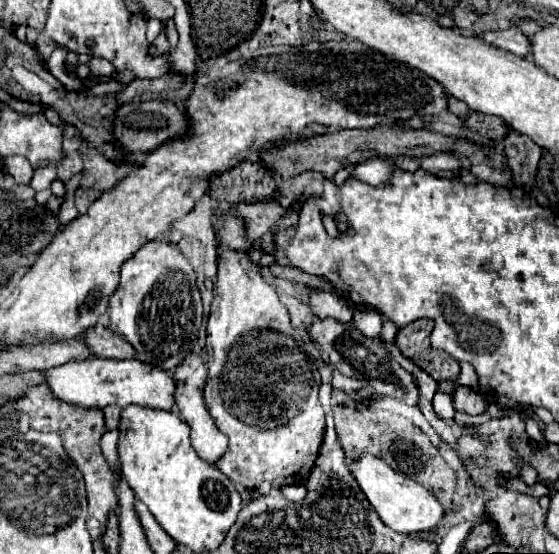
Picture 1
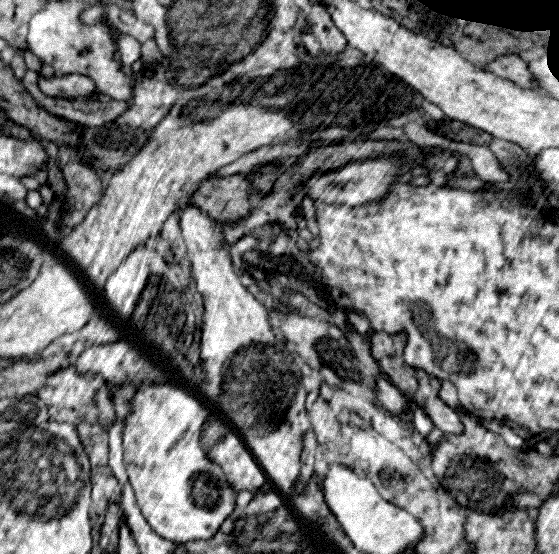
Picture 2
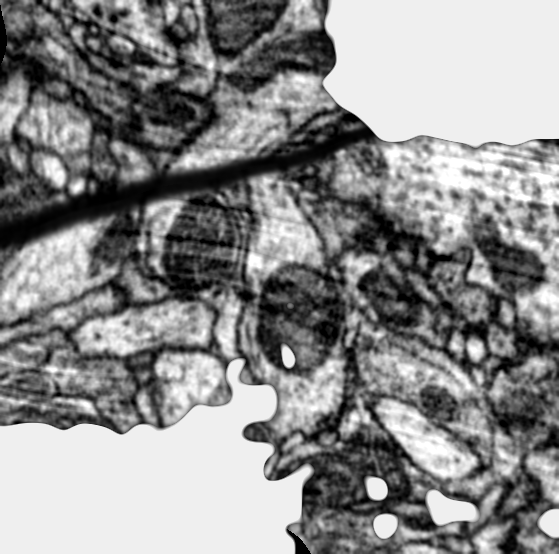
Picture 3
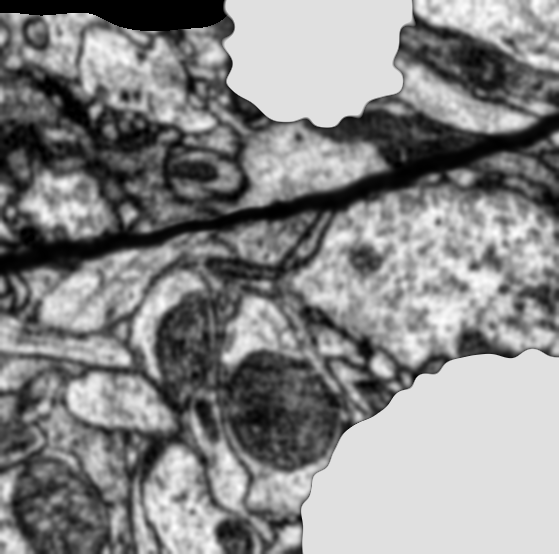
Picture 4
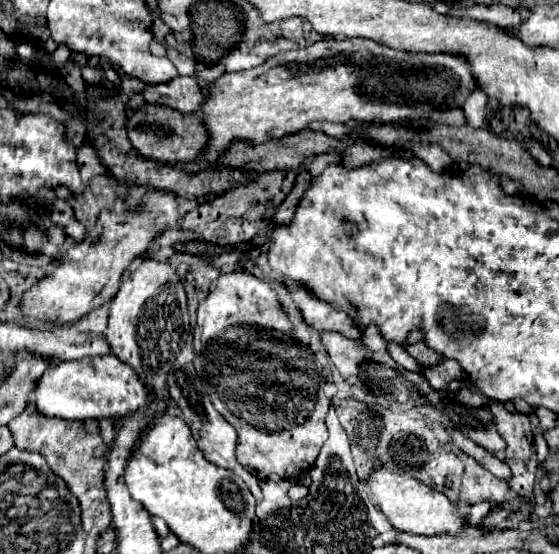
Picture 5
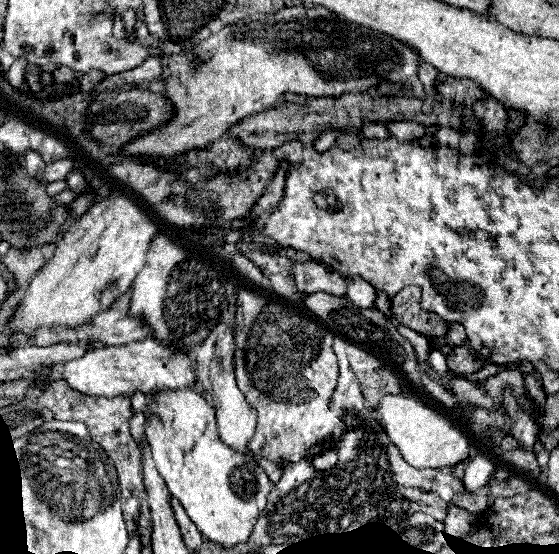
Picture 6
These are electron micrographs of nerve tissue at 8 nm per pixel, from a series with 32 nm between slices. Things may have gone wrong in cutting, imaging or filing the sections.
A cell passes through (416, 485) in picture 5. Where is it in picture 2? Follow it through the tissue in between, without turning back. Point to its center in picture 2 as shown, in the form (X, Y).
(372, 525)

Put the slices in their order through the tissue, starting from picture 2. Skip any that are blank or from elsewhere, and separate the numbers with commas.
2, 3, 1, 6, 4, 5

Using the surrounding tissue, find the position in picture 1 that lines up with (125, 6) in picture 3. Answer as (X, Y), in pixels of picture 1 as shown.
(103, 29)

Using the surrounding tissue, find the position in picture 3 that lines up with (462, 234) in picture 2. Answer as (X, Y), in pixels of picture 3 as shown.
(508, 163)

